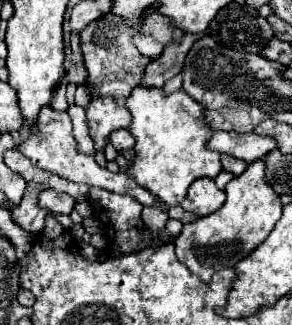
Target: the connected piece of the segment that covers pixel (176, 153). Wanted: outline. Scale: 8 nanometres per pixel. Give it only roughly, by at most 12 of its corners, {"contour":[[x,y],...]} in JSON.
{"contour":[[136,87],[126,101],[128,175],[168,207],[222,171],[186,93]]}

